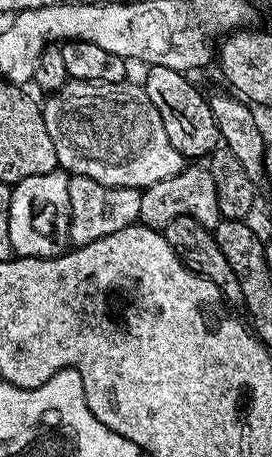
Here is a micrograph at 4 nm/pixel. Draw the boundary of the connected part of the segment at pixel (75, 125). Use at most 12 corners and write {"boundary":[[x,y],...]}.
{"boundary":[[141,85],[41,103],[61,169],[133,190],[184,159]]}

